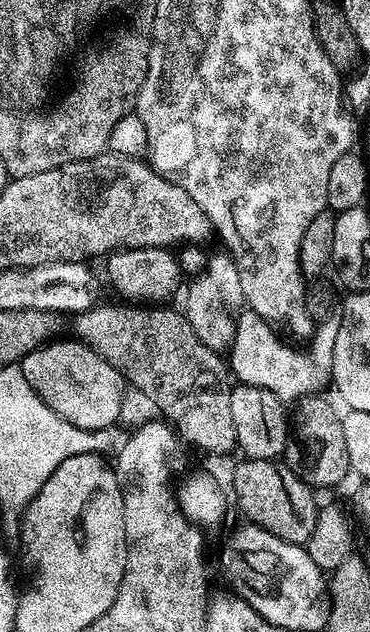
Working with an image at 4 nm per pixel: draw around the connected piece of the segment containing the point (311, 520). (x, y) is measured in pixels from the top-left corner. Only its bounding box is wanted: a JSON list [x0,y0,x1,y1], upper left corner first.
[232,459,318,545]

